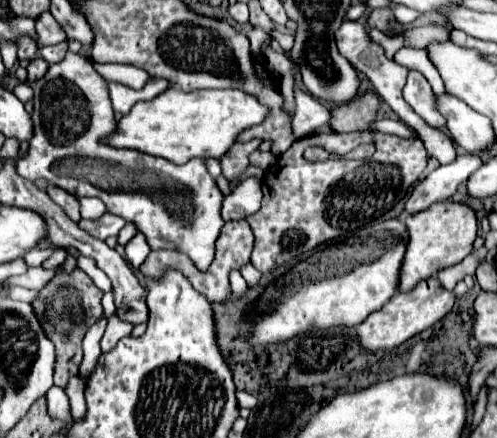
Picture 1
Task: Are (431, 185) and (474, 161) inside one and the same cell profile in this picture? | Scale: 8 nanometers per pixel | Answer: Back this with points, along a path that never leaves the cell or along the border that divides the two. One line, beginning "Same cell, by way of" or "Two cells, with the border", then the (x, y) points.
Same cell, by way of (450, 176)

